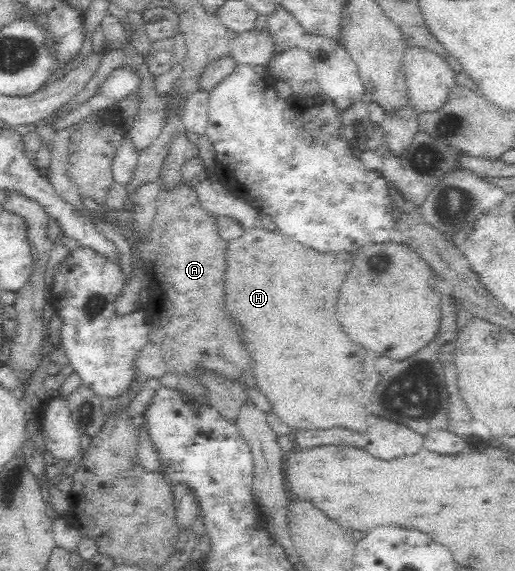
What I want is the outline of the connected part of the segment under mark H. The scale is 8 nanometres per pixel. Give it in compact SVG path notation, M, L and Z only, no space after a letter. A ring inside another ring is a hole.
M254 225L245 229L237 239L230 240L228 253L226 279L230 281L226 281L226 287L230 287L230 301L226 303L230 305L226 308L234 316L236 313L242 315L242 319L246 319L246 327L250 327L250 335L254 335L250 343L254 343L254 351L258 351L254 353L258 365L250 376L250 382L258 379L258 383L252 384L268 397L274 413L293 431L296 427L314 429L338 425L348 425L356 430L366 429L370 423L370 415L366 411L366 403L370 399L366 389L370 387L370 381L364 381L364 377L370 377L366 371L376 373L374 359L378 353L352 343L340 327L336 327L336 337L330 335L332 325L336 325L332 309L342 285L342 281L330 279L342 279L342 275L348 273L352 267L350 251L322 253L298 243L298 240L288 237L277 228L264 229L261 225Z

